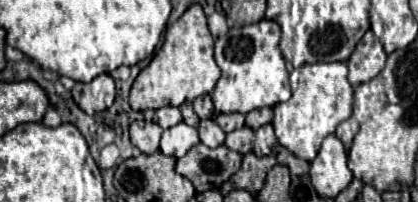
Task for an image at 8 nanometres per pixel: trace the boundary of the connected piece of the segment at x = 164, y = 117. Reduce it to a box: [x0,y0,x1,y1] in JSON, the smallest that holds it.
[155,107,181,129]

